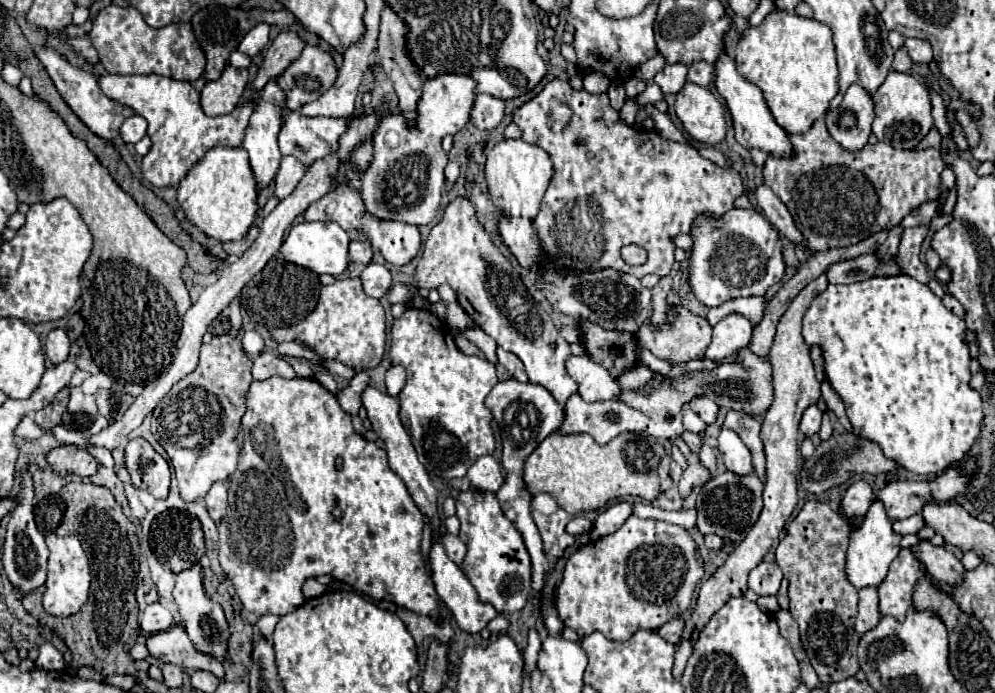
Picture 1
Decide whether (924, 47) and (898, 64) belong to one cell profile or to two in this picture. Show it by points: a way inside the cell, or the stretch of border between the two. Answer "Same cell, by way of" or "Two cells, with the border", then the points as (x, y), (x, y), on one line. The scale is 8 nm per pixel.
Two cells, with the border (903, 47), (903, 49), (908, 53), (908, 56), (912, 59), (914, 66)

